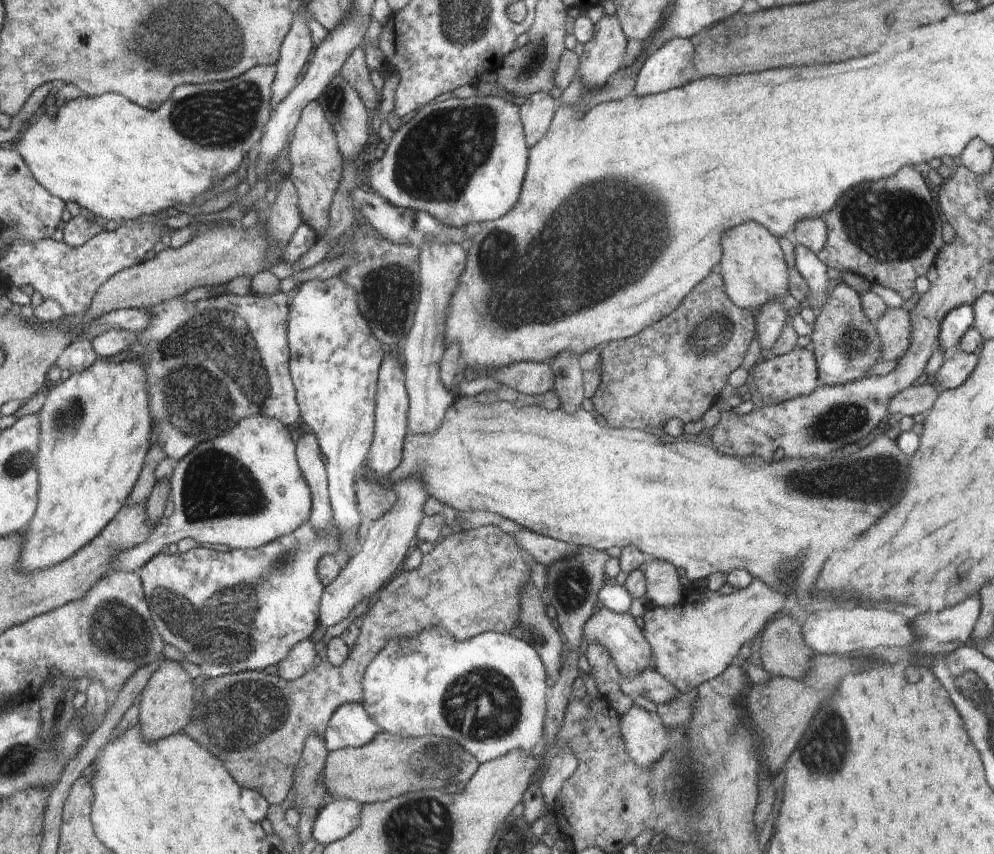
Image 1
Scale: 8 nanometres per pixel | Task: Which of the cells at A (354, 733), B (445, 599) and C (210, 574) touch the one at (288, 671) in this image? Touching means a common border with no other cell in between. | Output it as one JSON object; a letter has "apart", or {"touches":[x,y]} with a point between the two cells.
{"A":"apart","B":{"touches":[293,679]},"C":{"touches":[289,651]}}

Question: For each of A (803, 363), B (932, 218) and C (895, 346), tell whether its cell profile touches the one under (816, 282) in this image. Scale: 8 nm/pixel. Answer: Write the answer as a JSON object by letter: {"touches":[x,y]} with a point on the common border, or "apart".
{"A":"apart","B":{"touches":[821,260]},"C":"apart"}

